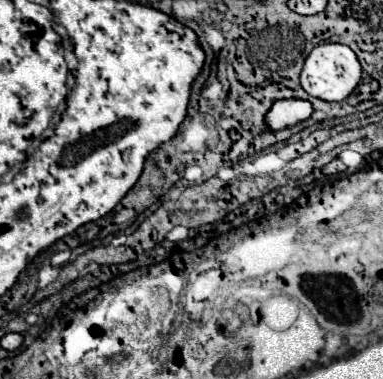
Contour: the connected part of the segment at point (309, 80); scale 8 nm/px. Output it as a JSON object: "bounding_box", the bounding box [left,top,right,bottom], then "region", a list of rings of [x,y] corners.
{"bounding_box":[301,43,361,101],"region":[[[325,43],[317,45],[309,57],[305,59],[305,65],[301,69],[301,85],[303,89],[317,99],[323,101],[343,101],[361,81],[361,65],[357,55],[351,51],[351,47],[341,43]]]}

